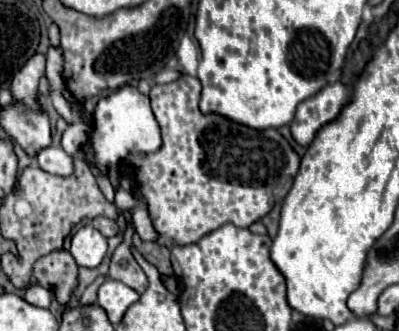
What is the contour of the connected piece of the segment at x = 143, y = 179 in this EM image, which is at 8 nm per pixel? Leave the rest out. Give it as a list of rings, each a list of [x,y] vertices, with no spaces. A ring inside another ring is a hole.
[[[186,74],[176,82],[154,86],[150,90],[152,110],[156,114],[156,120],[160,122],[164,144],[156,154],[146,154],[144,158],[128,158],[128,162],[120,164],[122,172],[134,176],[138,184],[136,196],[148,202],[152,224],[160,234],[158,244],[164,244],[168,248],[174,244],[198,242],[200,238],[218,230],[226,222],[232,222],[238,228],[248,228],[252,222],[268,214],[272,206],[288,194],[294,176],[298,174],[300,168],[300,156],[290,148],[290,144],[284,140],[284,136],[278,130],[274,128],[252,130],[248,126],[240,126],[216,114],[202,116],[198,110],[200,92],[202,92],[200,80]],[[244,138],[260,138],[260,140],[254,142],[258,146],[250,146],[250,140]],[[268,142],[274,148],[268,148],[266,146]]]

